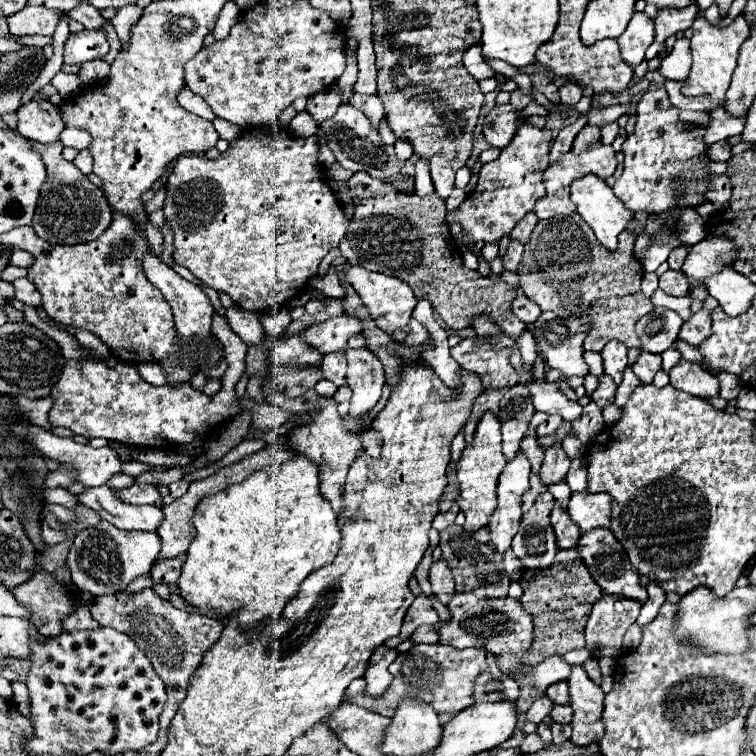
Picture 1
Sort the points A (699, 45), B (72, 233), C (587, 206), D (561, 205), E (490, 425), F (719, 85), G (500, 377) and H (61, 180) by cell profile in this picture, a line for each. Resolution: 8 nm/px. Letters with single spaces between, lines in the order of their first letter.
A F
B H
C
D
E
G

